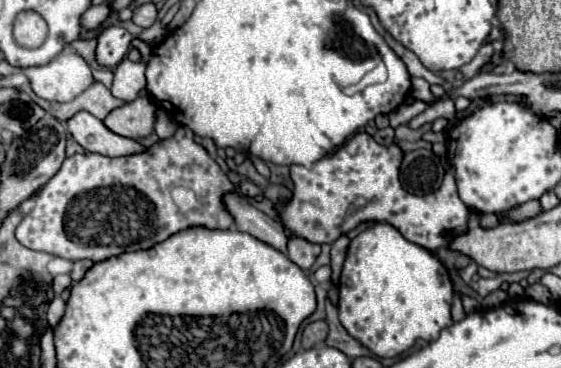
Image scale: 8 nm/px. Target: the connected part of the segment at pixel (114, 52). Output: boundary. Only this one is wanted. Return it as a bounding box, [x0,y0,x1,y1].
[97,27,135,67]

